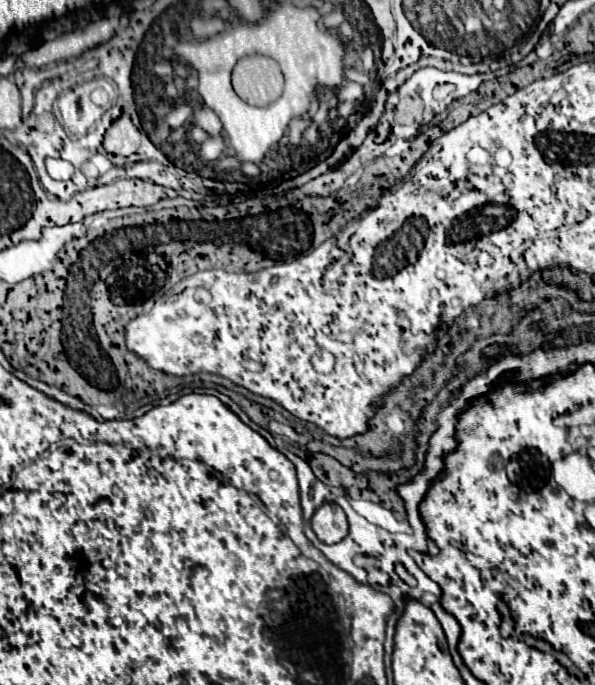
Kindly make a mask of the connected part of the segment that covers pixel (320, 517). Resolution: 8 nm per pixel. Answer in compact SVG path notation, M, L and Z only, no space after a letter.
M324 503L320 509L316 509L312 517L312 529L322 543L334 545L342 541L342 537L346 537L348 533L346 513L334 503Z

